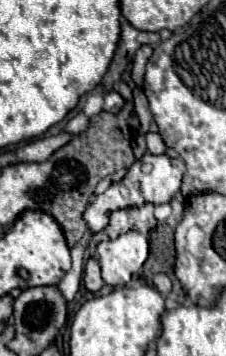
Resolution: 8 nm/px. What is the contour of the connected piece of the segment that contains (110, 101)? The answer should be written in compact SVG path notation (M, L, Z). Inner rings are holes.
M107 92L105 94L105 104L103 104L103 110L105 112L113 112L113 114L117 114L121 108L123 108L123 98L117 94L117 92Z

